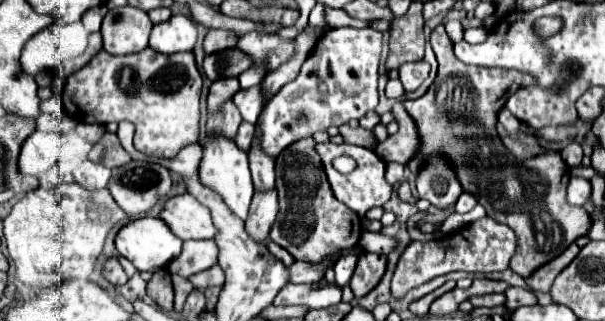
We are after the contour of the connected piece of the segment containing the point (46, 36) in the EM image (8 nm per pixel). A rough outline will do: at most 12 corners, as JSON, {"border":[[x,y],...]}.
{"border":[[53,23],[23,47],[23,71],[57,74],[79,57],[89,33],[81,23]]}

